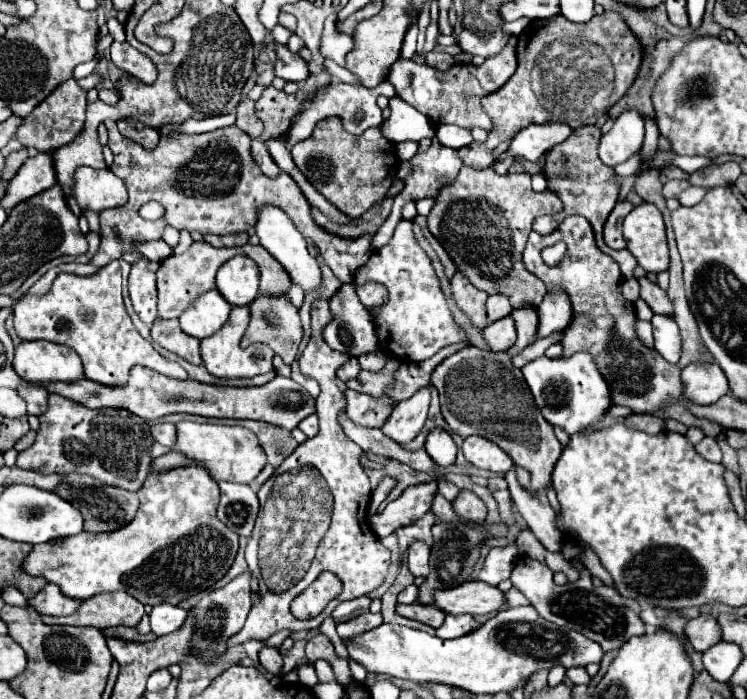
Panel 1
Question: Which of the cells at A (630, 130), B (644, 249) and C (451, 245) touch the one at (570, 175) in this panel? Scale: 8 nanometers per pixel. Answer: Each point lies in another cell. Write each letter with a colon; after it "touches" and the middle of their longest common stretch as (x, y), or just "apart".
A: touches (600, 158)
B: touches (632, 254)
C: touches (550, 213)

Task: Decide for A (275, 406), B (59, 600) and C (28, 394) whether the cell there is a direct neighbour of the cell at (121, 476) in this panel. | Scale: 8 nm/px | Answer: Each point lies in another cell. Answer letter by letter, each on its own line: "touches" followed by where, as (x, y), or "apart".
A: touches (100, 408)
B: apart
C: touches (47, 406)

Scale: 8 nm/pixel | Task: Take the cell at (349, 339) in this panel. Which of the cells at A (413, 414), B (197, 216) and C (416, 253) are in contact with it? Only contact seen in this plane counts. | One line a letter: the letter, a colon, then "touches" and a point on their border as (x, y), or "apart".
A: apart
B: touches (357, 295)
C: touches (375, 330)

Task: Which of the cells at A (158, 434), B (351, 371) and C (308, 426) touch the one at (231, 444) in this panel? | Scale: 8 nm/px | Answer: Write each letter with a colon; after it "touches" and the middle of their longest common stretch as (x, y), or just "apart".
A: touches (175, 436)
B: apart
C: apart

